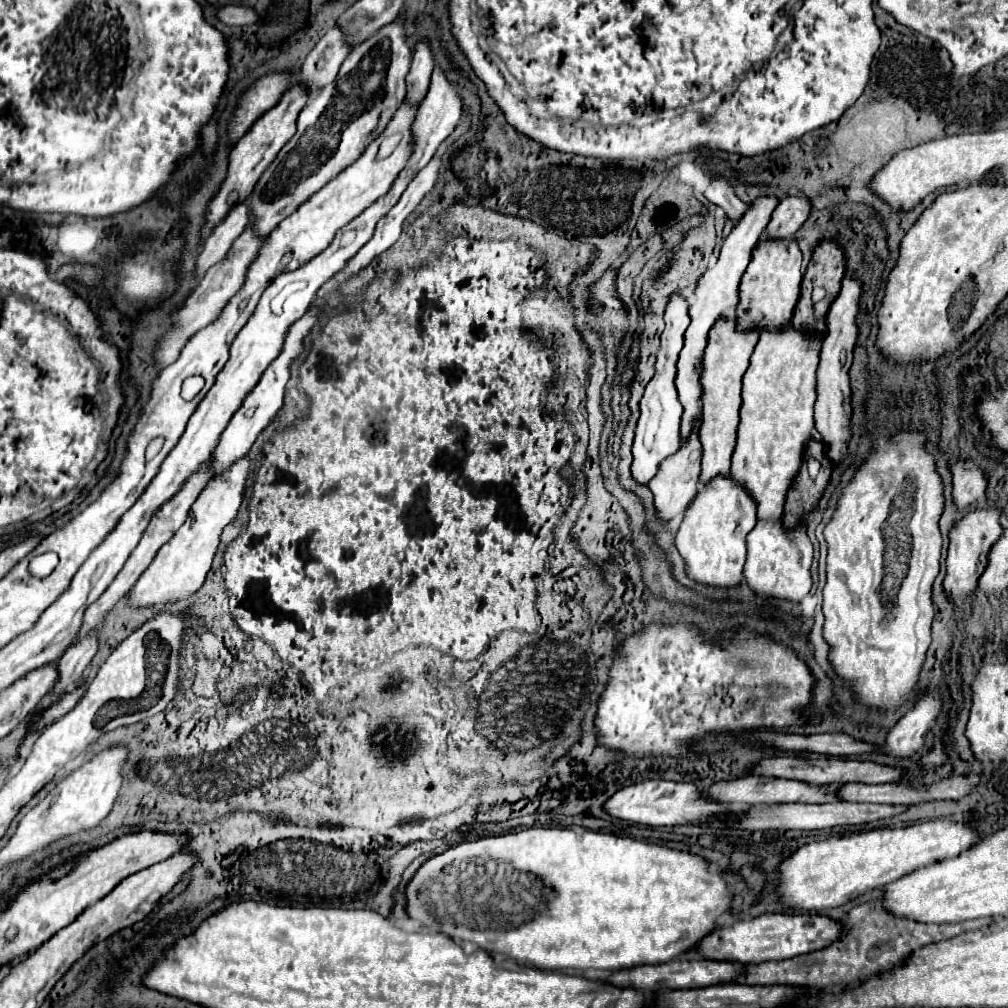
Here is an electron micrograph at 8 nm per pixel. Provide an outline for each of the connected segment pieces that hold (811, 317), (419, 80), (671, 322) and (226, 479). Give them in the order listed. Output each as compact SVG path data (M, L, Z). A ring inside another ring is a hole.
M821 239L811 255L811 261L807 265L807 271L801 281L801 295L799 301L793 309L793 327L799 329L811 329L811 331L825 331L825 315L829 311L829 305L833 303L835 295L841 289L841 279L845 275L845 253L843 249L831 241L831 239Z
M421 39L415 45L415 55L411 63L411 71L407 75L407 99L421 101L429 89L431 73L433 73L435 61L433 61L433 51L427 39Z
M673 293L669 297L669 303L663 313L665 331L661 333L661 349L657 353L657 365L655 365L655 377L645 387L645 395L641 399L641 417L635 431L633 441L633 463L631 463L631 477L639 485L649 485L649 481L657 475L661 461L675 455L681 447L681 433L679 423L683 415L683 407L679 407L679 397L675 391L675 363L677 355L683 347L683 333L687 331L689 319L689 303L679 295Z
M245 455L237 459L227 471L223 471L221 475L217 475L207 483L207 487L199 493L197 501L191 505L187 521L157 551L151 565L141 573L135 587L131 589L133 607L161 607L163 603L175 603L201 589L205 575L211 569L213 557L219 549L221 533L225 525L229 525L237 517L249 471L251 471L251 463L249 457Z

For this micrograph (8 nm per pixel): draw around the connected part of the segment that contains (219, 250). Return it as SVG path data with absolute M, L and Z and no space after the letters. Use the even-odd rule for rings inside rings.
M239 203L239 207L233 207L227 219L223 219L223 223L205 241L203 251L197 257L195 279L201 279L211 265L219 263L227 255L233 241L245 231L245 227L247 227L247 203Z

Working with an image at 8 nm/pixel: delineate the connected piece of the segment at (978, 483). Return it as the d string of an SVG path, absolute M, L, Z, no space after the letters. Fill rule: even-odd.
M967 463L953 465L953 503L959 511L977 507L985 495L987 479L979 469L973 469Z

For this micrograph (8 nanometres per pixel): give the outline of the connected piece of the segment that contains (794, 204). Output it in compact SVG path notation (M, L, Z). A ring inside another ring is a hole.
M799 191L787 195L785 199L779 201L777 209L773 211L771 223L765 229L765 237L777 237L777 239L793 237L809 217L809 213L811 213L811 201L805 195L801 195Z

